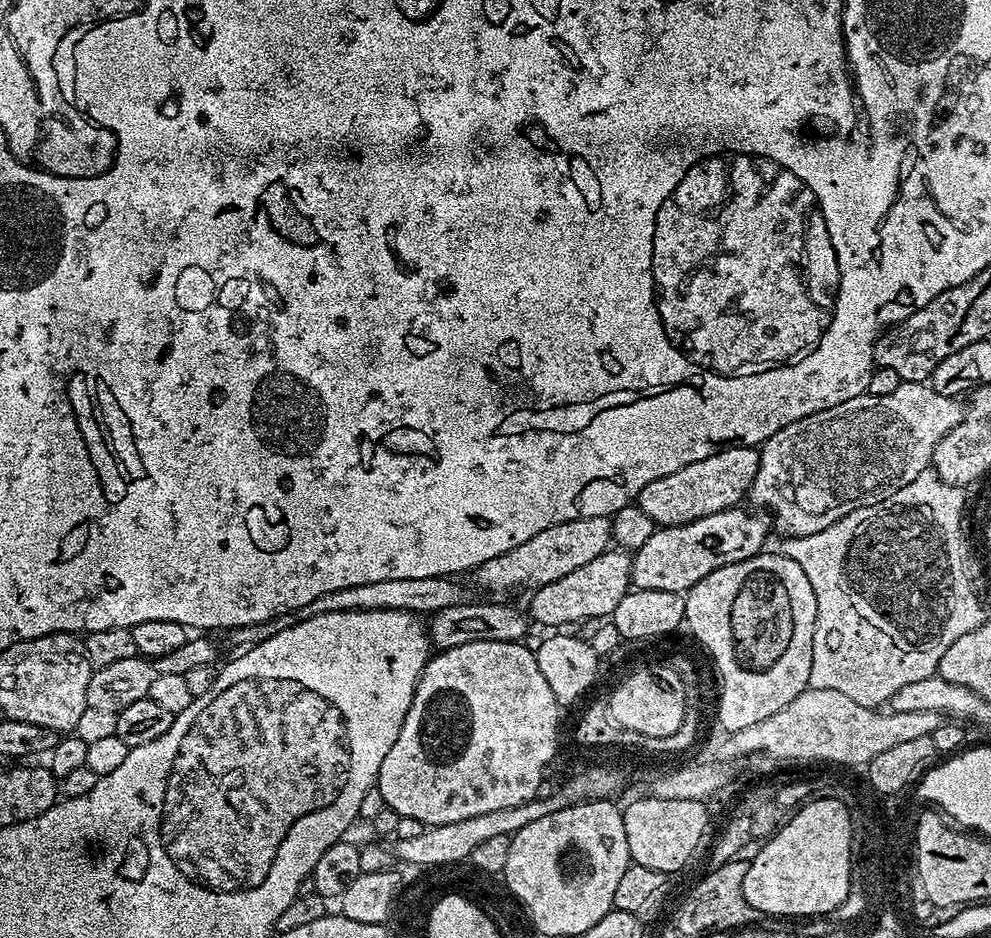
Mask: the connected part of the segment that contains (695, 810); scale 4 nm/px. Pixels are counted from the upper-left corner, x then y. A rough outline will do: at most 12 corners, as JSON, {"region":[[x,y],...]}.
{"region":[[699,800],[623,809],[631,863],[680,872],[708,824]]}

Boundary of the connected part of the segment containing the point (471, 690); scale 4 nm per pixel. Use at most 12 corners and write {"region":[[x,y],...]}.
{"region":[[504,642],[437,651],[378,787],[462,822],[537,799]]}

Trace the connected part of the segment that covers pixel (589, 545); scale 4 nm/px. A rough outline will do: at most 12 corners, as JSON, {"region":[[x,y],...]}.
{"region":[[609,517],[578,518],[482,562],[484,592],[535,590],[596,564]]}

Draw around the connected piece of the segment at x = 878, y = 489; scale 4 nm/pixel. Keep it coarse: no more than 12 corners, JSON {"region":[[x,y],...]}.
{"region":[[927,383],[798,418],[747,494],[818,534],[925,475],[964,421]]}

